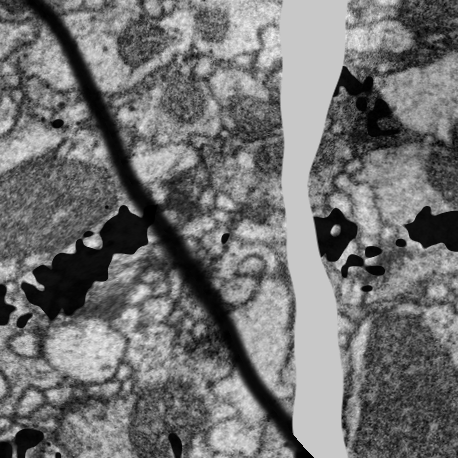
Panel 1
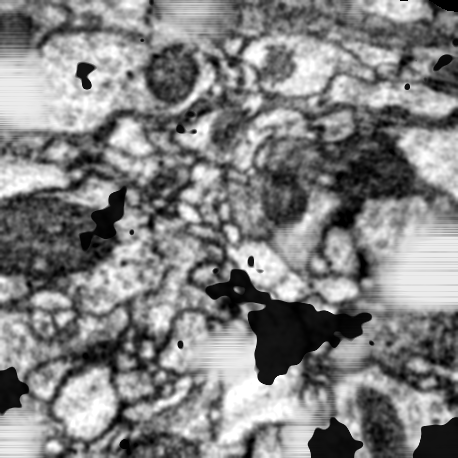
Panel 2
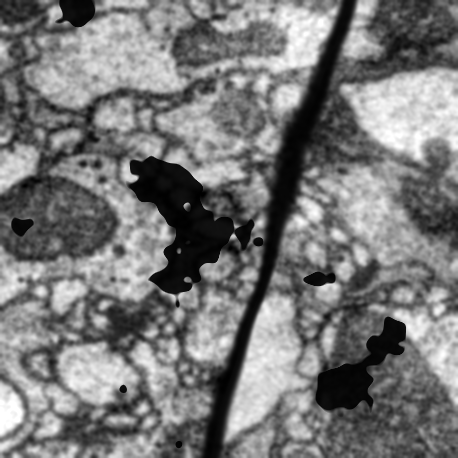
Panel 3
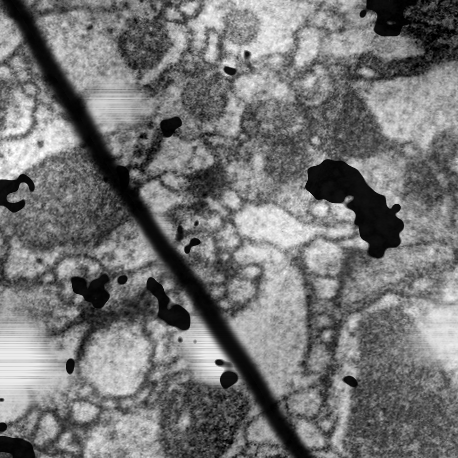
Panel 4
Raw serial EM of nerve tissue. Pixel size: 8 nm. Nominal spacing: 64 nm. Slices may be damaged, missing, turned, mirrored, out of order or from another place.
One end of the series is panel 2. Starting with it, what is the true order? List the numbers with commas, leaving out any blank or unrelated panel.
2, 4, 1, 3

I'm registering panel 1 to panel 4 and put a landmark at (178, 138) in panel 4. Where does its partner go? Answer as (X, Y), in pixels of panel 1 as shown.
(164, 140)

